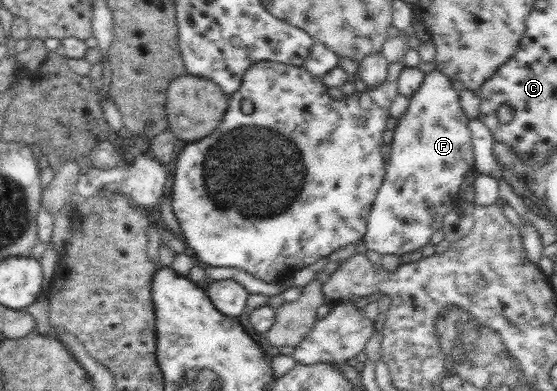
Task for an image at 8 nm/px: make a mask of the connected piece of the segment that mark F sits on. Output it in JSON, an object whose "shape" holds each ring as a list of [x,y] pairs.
{"shape":[[[435,69],[425,75],[420,88],[410,100],[404,116],[397,121],[393,129],[391,155],[386,165],[385,179],[375,196],[362,240],[368,249],[381,255],[400,256],[422,250],[430,242],[431,236],[441,228],[445,214],[452,208],[460,185],[474,164],[469,119],[463,111],[459,92],[454,90],[451,79]]]}

